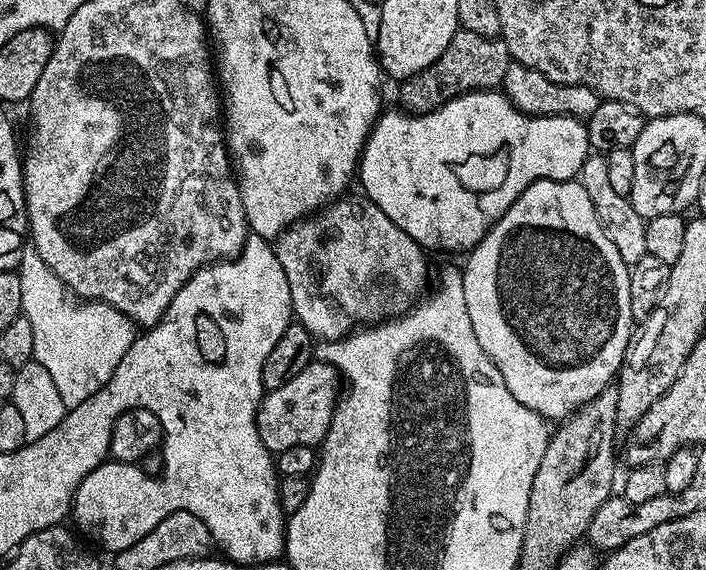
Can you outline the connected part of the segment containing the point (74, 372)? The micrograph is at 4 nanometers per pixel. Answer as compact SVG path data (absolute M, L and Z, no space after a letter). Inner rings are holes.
M25 247L18 271L22 282L20 311L30 322L32 333L34 333L32 359L41 363L47 373L54 378L54 383L58 386L59 397L64 401L66 408L78 406L82 402L86 402L86 398L90 398L90 394L98 394L98 390L102 390L102 386L106 386L106 382L110 382L114 370L118 370L118 362L122 362L126 350L130 350L130 346L136 340L137 325L133 324L130 318L126 318L126 314L114 310L114 306L99 302L85 302L74 298L58 278L58 274L54 274L54 270L50 270L50 266L46 266L46 262L42 262L42 254L38 254L36 248Z

